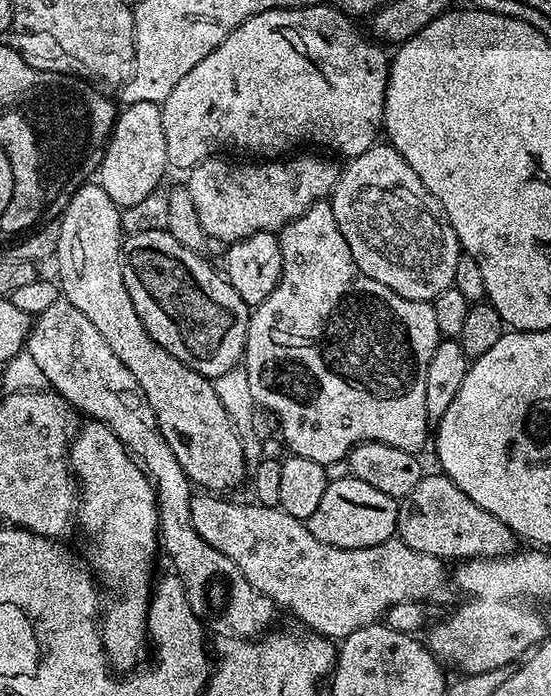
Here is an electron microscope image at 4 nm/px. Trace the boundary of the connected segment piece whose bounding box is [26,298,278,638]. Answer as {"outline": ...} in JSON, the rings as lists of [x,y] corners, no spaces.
{"outline":[[[59,299],[50,310],[35,317],[26,341],[26,351],[32,355],[42,370],[47,387],[64,397],[73,409],[81,408],[86,416],[105,424],[132,454],[132,459],[148,473],[152,487],[156,489],[156,503],[160,510],[158,533],[162,552],[172,559],[171,571],[184,585],[186,598],[197,614],[203,613],[208,604],[208,587],[217,576],[228,583],[228,601],[224,604],[224,629],[227,635],[237,638],[256,638],[267,633],[278,611],[270,597],[264,596],[214,546],[210,546],[198,534],[192,521],[194,485],[186,470],[170,450],[166,438],[160,432],[154,410],[134,374],[122,366],[122,358],[110,350],[106,338],[98,334],[94,322],[82,314],[66,299]]]}

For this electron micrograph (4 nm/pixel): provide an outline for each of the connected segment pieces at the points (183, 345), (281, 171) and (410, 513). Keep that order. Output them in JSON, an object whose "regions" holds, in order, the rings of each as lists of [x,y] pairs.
{"regions":[[[[167,230],[159,232],[133,232],[120,245],[120,265],[130,302],[142,318],[142,326],[178,362],[190,366],[198,374],[215,378],[226,374],[241,363],[244,343],[248,337],[250,305],[242,302],[238,290],[219,271],[216,272],[204,261],[203,255],[192,252],[178,242]]],[[[291,156],[268,158],[265,164],[231,164],[220,160],[224,158],[209,158],[194,165],[187,173],[186,187],[209,238],[231,242],[259,232],[279,233],[312,204],[325,199],[340,180],[339,163],[324,156]]],[[[426,474],[414,486],[414,494],[399,501],[400,513],[396,530],[399,539],[422,554],[434,554],[445,562],[469,560],[493,560],[499,556],[511,556],[518,548],[518,537],[490,510],[482,510],[474,498],[466,498],[452,479],[443,474]]]]}

